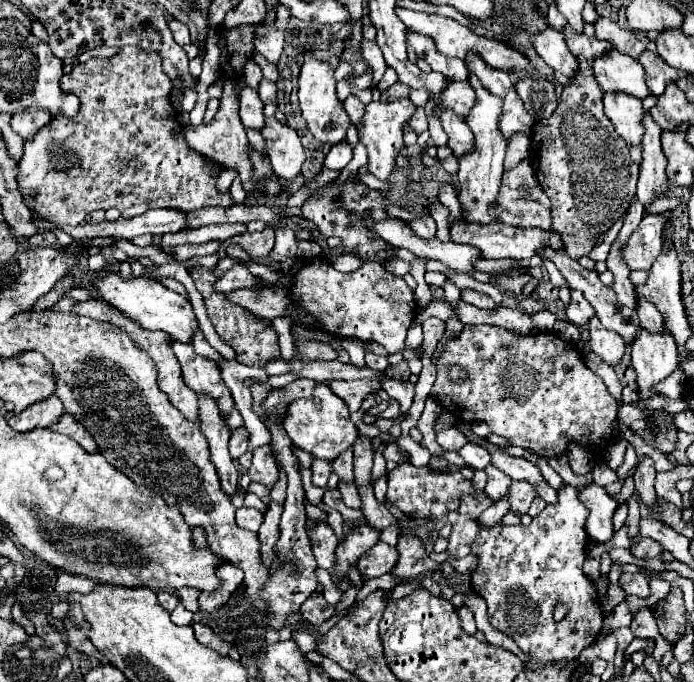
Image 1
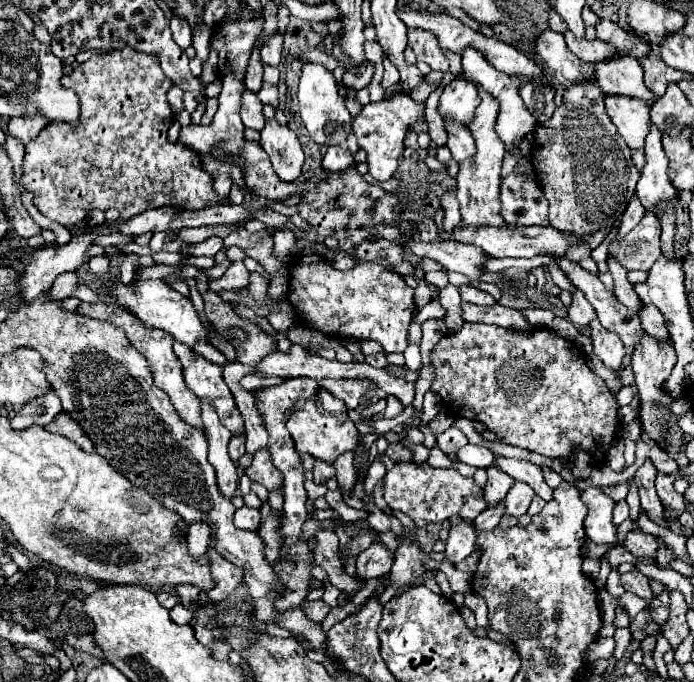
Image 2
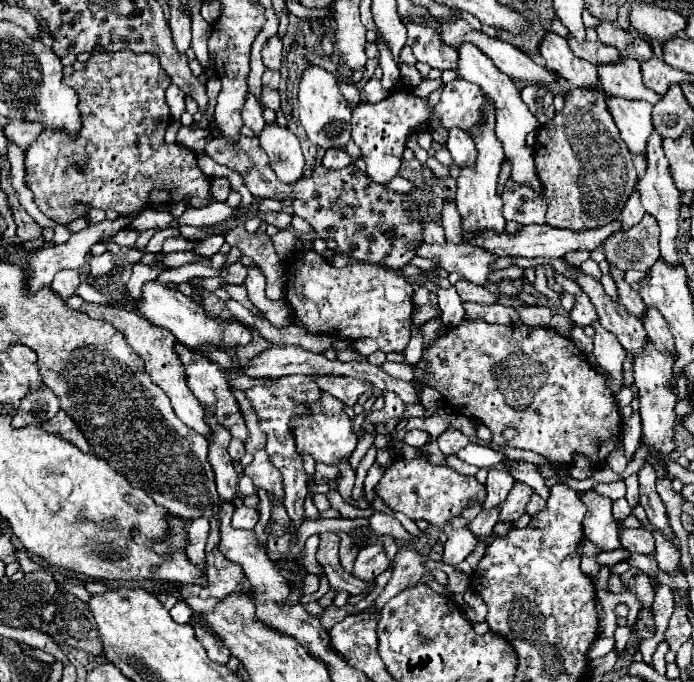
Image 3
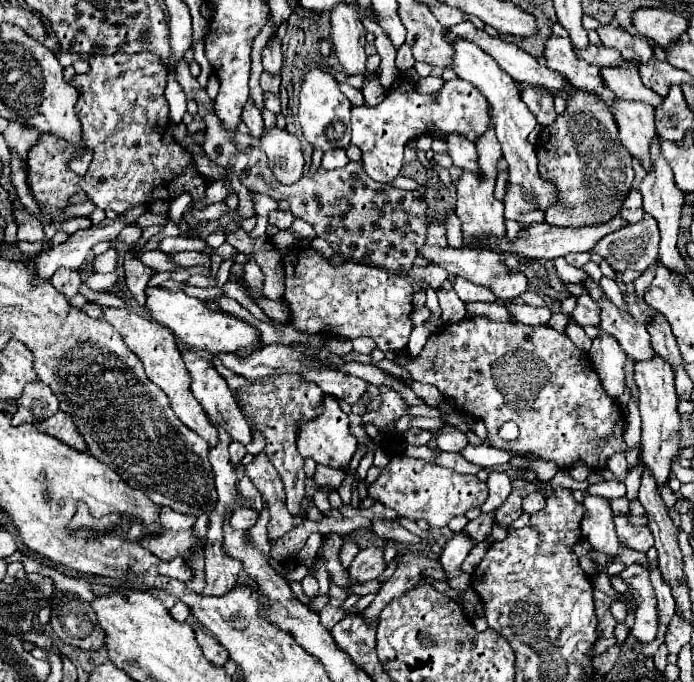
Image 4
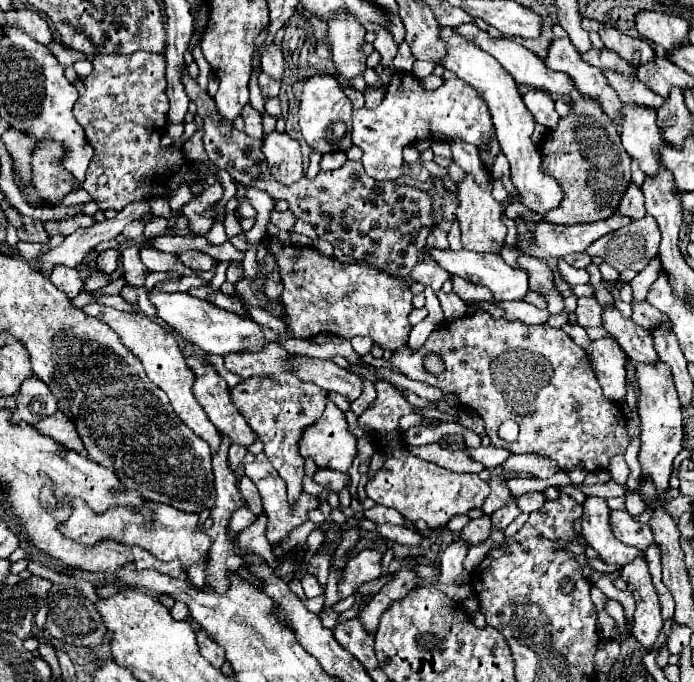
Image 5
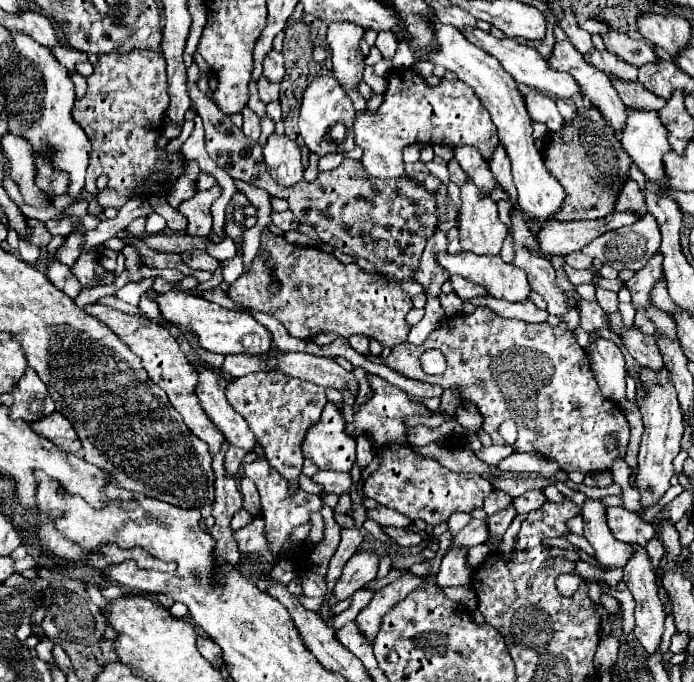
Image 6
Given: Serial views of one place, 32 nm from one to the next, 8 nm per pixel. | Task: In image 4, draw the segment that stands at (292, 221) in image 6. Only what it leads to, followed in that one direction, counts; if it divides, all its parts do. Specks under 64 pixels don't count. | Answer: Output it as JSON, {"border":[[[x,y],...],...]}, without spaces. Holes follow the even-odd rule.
{"border":[[[274,210],[268,214],[268,222],[272,226],[278,226],[280,230],[290,230],[290,224],[294,222],[294,216],[286,210],[286,212],[280,212],[280,210]]]}

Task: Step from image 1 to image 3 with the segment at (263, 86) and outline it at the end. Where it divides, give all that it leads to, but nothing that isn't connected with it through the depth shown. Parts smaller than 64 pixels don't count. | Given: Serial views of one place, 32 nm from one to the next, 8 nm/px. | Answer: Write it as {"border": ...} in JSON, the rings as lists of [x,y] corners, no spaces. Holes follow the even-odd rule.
{"border":[[[264,88],[262,90],[262,104],[274,112],[280,110],[280,96],[276,90],[270,90],[270,88]]]}

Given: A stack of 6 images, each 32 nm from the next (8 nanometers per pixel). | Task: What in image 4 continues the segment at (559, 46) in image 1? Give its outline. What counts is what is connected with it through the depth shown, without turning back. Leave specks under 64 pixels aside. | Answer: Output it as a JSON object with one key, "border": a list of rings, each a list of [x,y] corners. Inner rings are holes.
{"border":[[[550,36],[546,50],[544,50],[544,58],[546,58],[546,66],[552,68],[554,72],[564,74],[568,78],[568,82],[572,84],[572,88],[600,96],[604,100],[606,108],[612,112],[618,98],[614,96],[612,90],[606,88],[604,80],[600,76],[600,70],[596,66],[580,60],[580,56],[576,56],[570,38]]]}

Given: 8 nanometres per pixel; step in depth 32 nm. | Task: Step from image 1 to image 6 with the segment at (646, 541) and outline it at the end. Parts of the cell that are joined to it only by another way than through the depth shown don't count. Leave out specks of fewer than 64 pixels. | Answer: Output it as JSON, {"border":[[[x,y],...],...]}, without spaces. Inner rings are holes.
{"border":[[[610,506],[606,508],[606,520],[612,530],[612,534],[622,542],[634,542],[640,546],[646,546],[646,542],[654,536],[652,524],[644,524],[634,512],[622,508],[622,506]]]}

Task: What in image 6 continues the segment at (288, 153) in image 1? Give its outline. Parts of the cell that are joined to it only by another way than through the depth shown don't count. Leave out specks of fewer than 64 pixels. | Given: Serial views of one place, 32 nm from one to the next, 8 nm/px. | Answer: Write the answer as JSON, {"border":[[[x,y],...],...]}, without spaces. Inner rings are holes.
{"border":[[[272,134],[264,146],[264,160],[270,176],[278,184],[290,188],[302,180],[304,166],[300,162],[300,150],[288,136]]]}

